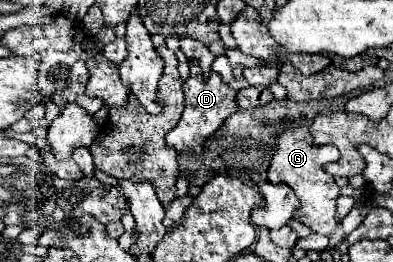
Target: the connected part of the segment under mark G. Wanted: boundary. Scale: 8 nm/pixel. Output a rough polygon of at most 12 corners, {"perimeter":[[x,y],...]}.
{"perimeter":[[308,127],[274,135],[268,167],[300,201],[296,219],[320,235],[336,227],[334,177],[340,157],[314,145]]}

